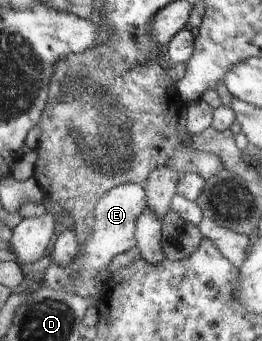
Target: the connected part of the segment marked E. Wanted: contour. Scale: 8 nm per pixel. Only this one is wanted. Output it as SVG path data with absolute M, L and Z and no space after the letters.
M145 182L128 183L111 188L106 195L96 203L94 210L94 222L92 223L92 236L79 248L79 254L70 266L58 266L50 263L44 272L43 284L52 290L64 290L78 296L97 297L102 293L98 284L98 274L106 268L118 254L128 252L137 246L135 227L138 225L139 216L147 207L147 194Z

